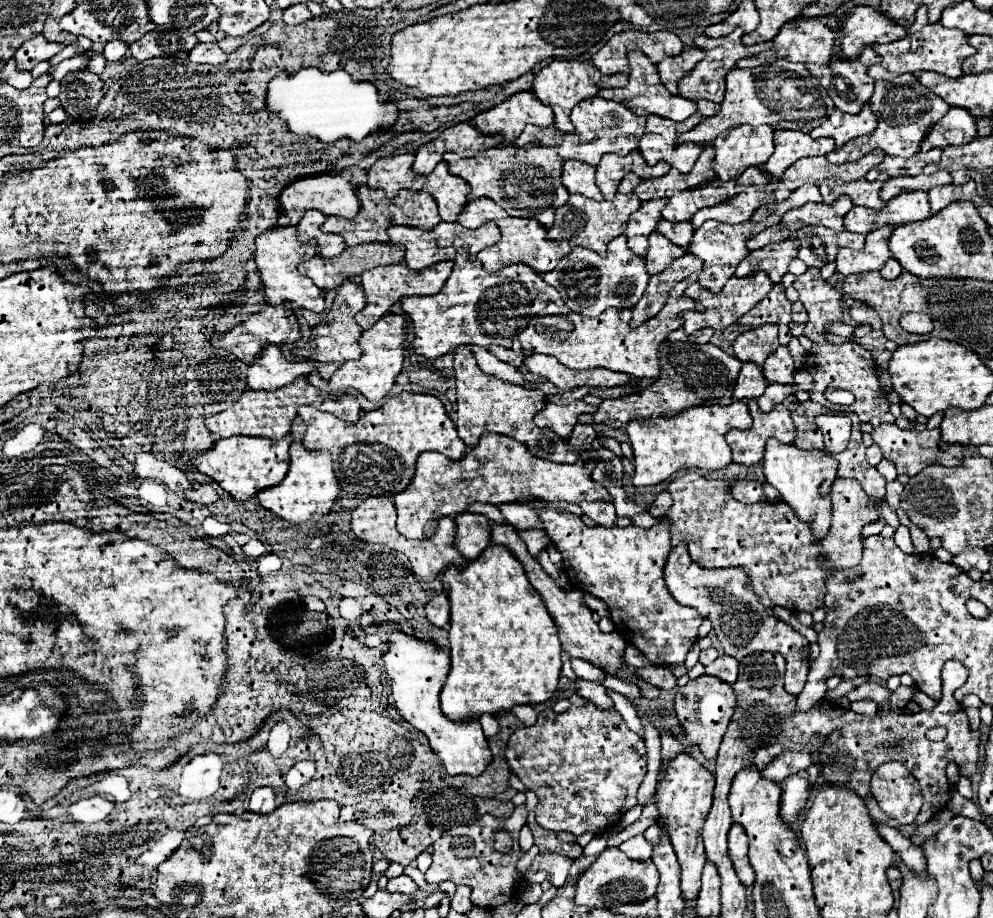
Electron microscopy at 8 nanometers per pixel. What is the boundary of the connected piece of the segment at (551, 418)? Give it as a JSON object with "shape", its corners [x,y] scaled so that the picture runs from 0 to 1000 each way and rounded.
{"shape":[[[576,437],[572,441],[560,441],[560,439],[550,439],[548,446],[544,446],[538,452],[538,461],[542,465],[552,465],[560,469],[564,476],[572,478],[574,469],[582,461],[584,450],[598,450],[600,443],[592,441],[588,437]]]}

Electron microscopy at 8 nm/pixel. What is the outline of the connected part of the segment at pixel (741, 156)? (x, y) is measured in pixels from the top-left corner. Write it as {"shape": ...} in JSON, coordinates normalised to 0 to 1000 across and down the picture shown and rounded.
{"shape":[[[745,136],[745,138],[733,141],[733,145],[725,145],[719,154],[719,162],[721,162],[721,171],[719,171],[717,184],[725,195],[733,197],[747,191],[753,182],[769,180],[769,175],[779,167],[779,141],[775,136],[763,136],[763,138]]]}

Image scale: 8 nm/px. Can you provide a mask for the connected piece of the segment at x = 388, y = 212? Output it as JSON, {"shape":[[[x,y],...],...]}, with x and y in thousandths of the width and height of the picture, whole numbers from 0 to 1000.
{"shape":[[[361,202],[359,212],[363,217],[363,232],[356,239],[344,239],[344,236],[330,236],[324,243],[326,254],[340,254],[346,258],[348,267],[359,267],[359,265],[373,265],[373,263],[391,263],[389,247],[391,245],[417,245],[423,249],[435,249],[443,243],[441,234],[441,223],[431,215],[427,208],[415,208],[415,206],[403,206],[397,217],[391,217],[387,208],[383,206],[373,206],[371,202]]]}

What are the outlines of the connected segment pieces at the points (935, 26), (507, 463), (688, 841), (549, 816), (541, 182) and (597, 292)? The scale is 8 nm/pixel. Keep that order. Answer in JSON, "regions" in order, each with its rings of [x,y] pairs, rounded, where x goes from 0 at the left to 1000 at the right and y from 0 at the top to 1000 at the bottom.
{"regions":[[[[931,8],[922,12],[922,21],[914,29],[910,42],[890,49],[878,49],[878,53],[888,62],[888,69],[878,71],[874,75],[874,82],[880,86],[898,86],[908,80],[924,80],[924,77],[943,77],[953,84],[967,84],[969,66],[981,56],[981,51],[975,49],[973,36],[965,32],[953,32],[947,25],[937,25]]],[[[487,472],[483,476],[483,483],[479,487],[473,487],[471,493],[455,502],[447,496],[441,493],[425,493],[419,502],[419,515],[413,524],[413,528],[397,539],[397,550],[401,557],[401,581],[407,583],[409,587],[427,587],[433,581],[435,568],[439,568],[445,561],[459,563],[461,559],[469,557],[473,548],[483,546],[483,548],[516,548],[522,546],[524,541],[540,541],[548,546],[572,546],[572,548],[584,548],[584,546],[602,546],[602,544],[614,544],[612,535],[596,522],[596,514],[600,508],[600,500],[588,495],[587,500],[582,500],[578,507],[568,507],[568,504],[558,504],[558,502],[548,502],[538,498],[532,487],[516,476],[502,474],[502,472]]],[[[683,820],[679,827],[671,831],[671,838],[667,842],[667,849],[659,866],[663,886],[669,892],[669,903],[673,907],[673,914],[687,942],[685,958],[687,958],[687,975],[691,979],[701,979],[701,973],[705,971],[705,953],[711,940],[705,903],[713,890],[713,881],[717,879],[719,853],[721,853],[719,844],[711,836],[707,836],[697,822]]],[[[590,764],[588,768],[576,768],[568,777],[558,777],[556,783],[554,779],[554,775],[546,775],[536,792],[524,792],[514,801],[510,816],[514,838],[542,866],[542,879],[538,886],[544,901],[552,905],[572,905],[580,912],[588,907],[606,910],[642,875],[640,864],[651,846],[649,805],[632,794],[630,785],[618,770],[606,775]]],[[[493,160],[479,171],[461,171],[459,167],[447,167],[447,175],[451,178],[453,188],[465,193],[475,204],[471,219],[491,215],[518,236],[532,234],[532,230],[542,230],[550,225],[564,225],[574,215],[564,197],[566,173],[556,160]]],[[[628,256],[612,265],[612,273],[608,280],[594,271],[578,269],[562,284],[562,293],[546,297],[546,304],[564,317],[570,332],[590,345],[600,345],[612,334],[634,337],[647,324],[653,310],[653,302],[655,300],[649,293],[649,282],[632,271]]]]}

